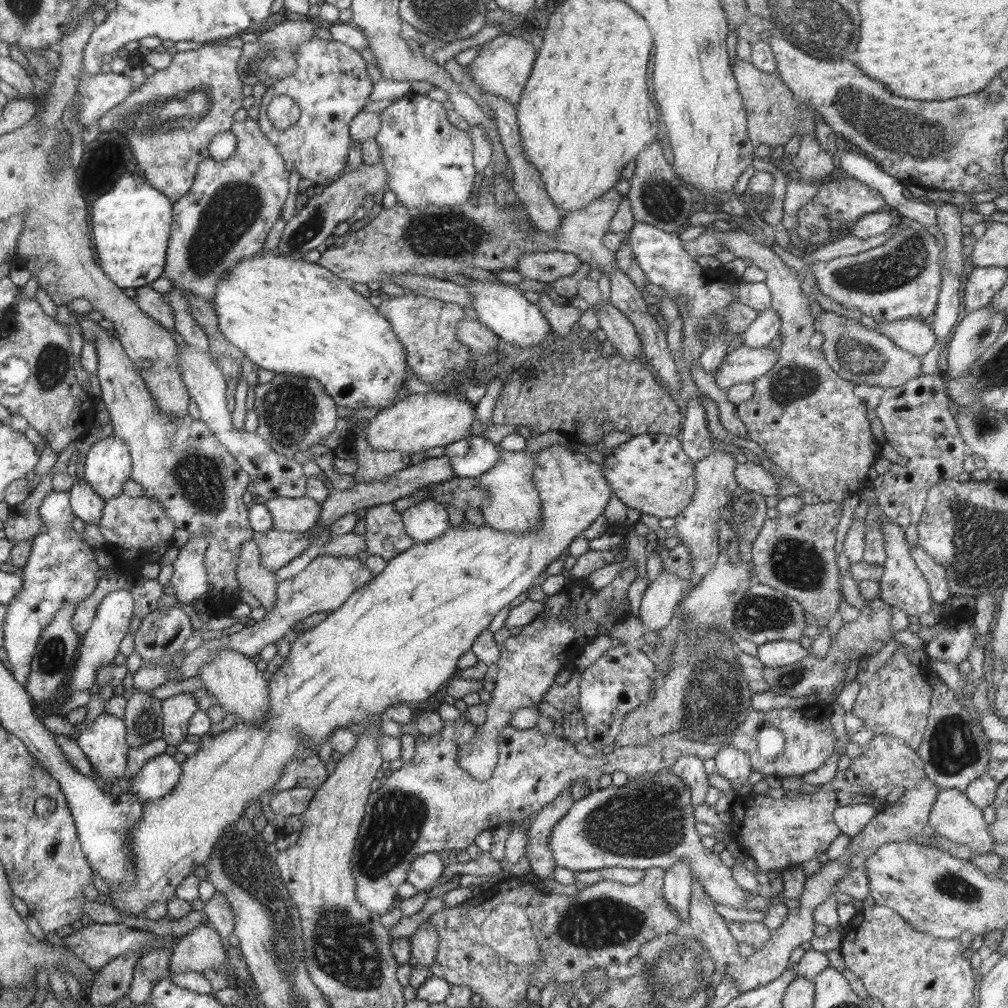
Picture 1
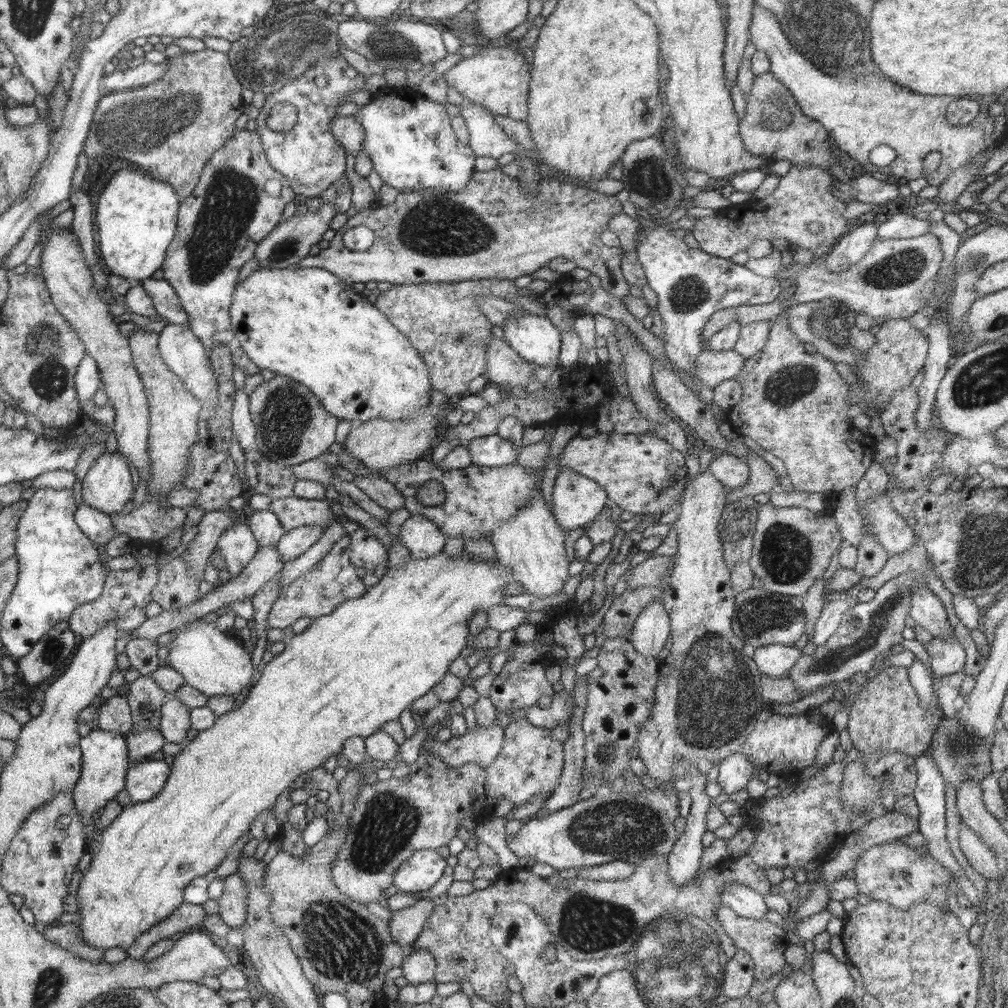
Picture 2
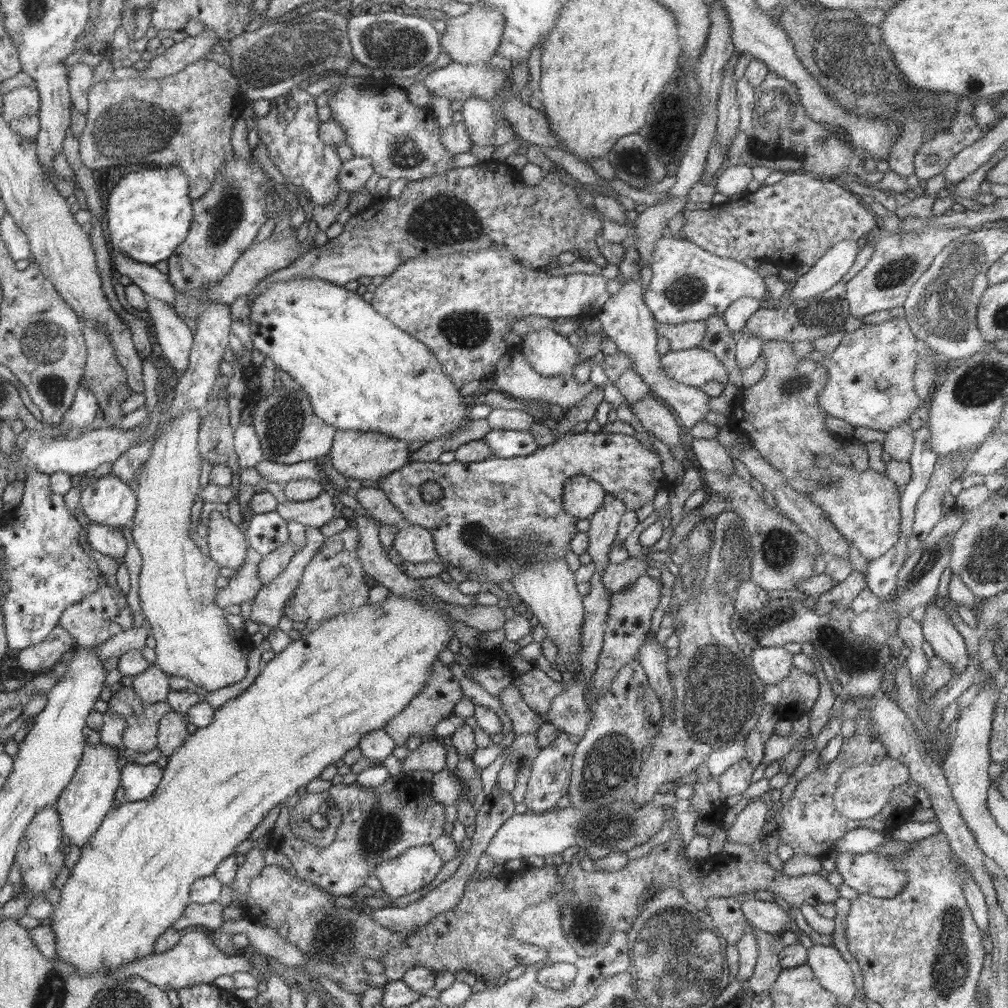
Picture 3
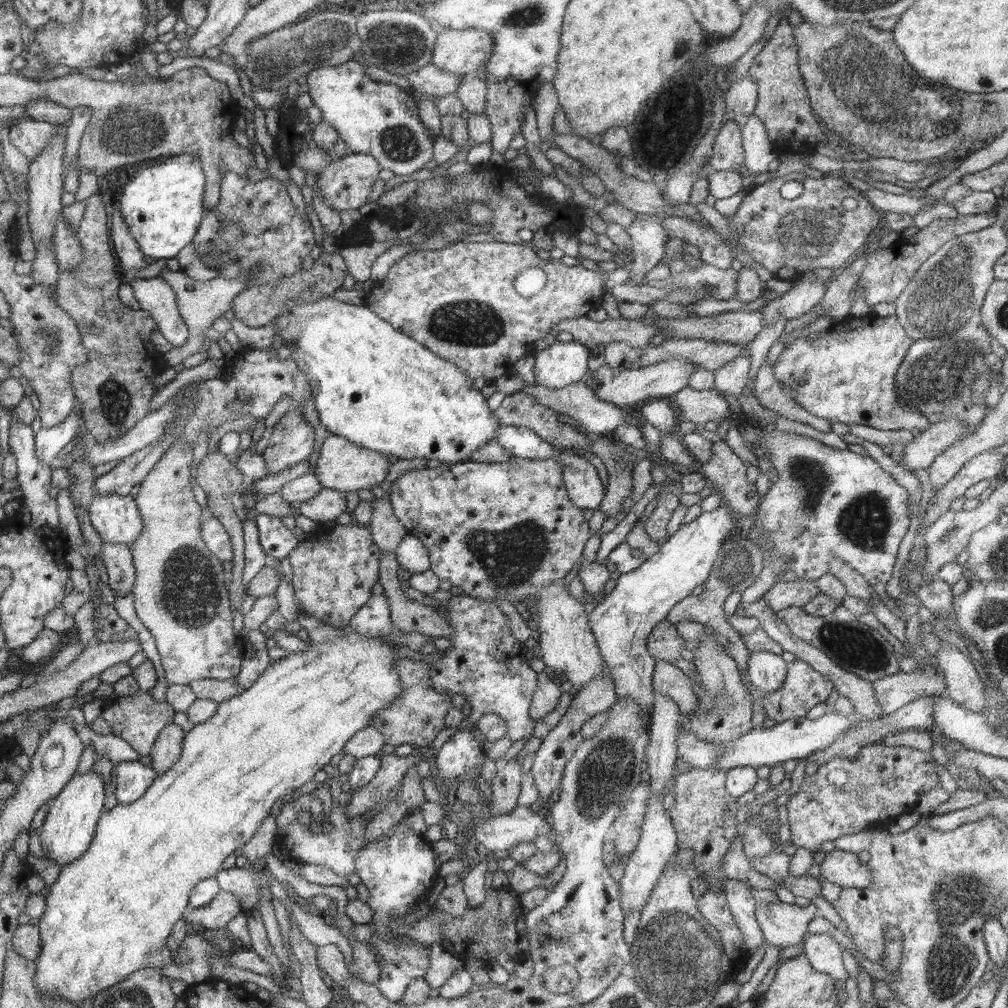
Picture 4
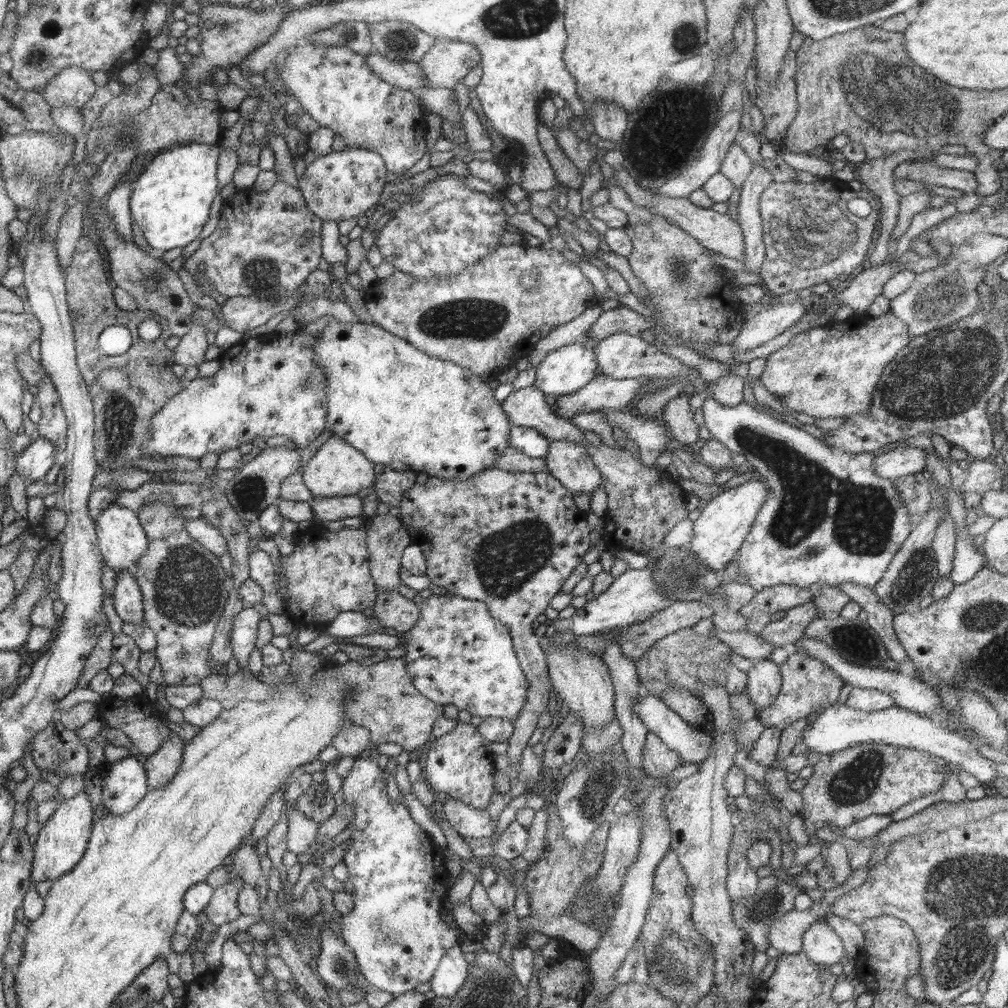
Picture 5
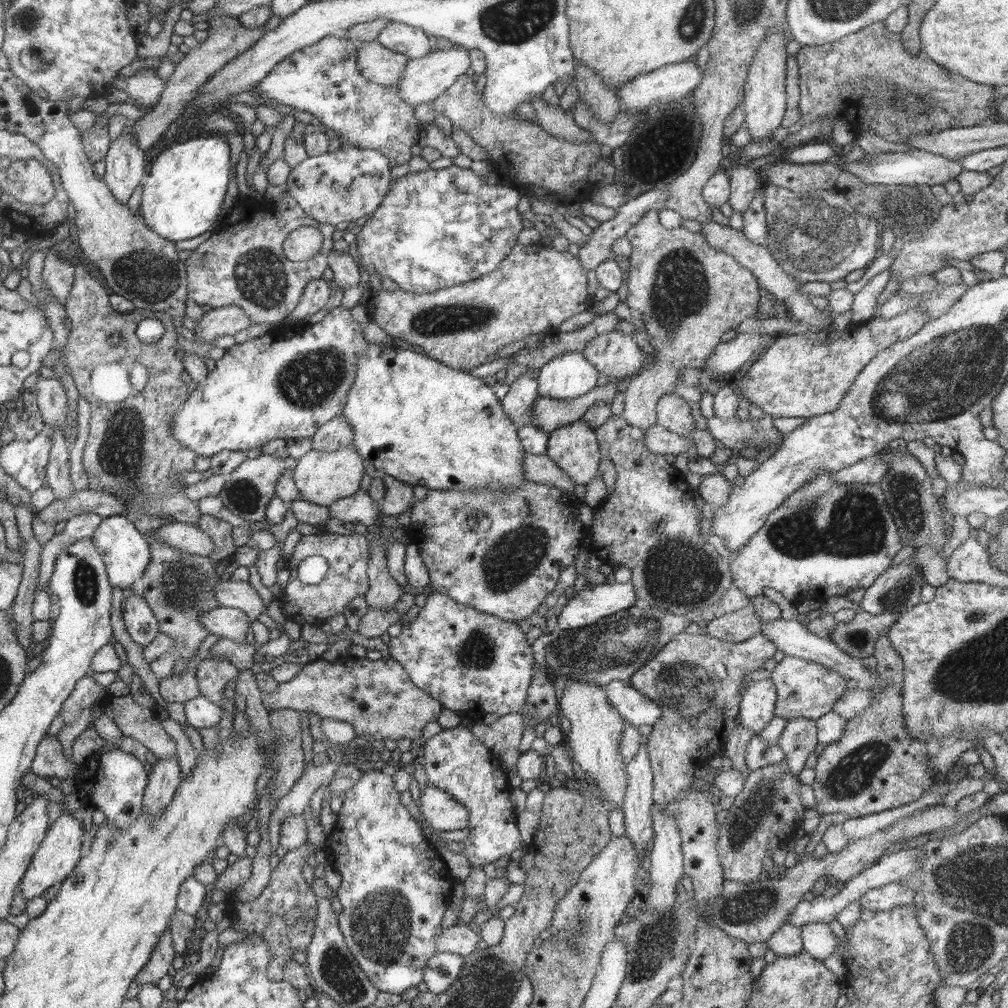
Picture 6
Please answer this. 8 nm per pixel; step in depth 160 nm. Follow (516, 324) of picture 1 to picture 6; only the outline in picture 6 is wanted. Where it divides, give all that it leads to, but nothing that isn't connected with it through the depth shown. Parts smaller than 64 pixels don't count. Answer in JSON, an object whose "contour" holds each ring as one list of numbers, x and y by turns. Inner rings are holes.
{"contour":[[567,352,539,368,541,397,567,400,589,393,598,384,598,369,582,352]]}

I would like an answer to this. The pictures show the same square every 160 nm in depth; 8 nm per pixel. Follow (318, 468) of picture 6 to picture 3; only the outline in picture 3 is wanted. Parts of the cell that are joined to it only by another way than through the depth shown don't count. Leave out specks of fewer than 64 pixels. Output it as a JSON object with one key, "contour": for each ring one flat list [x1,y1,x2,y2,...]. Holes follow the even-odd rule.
{"contour":[[337,430,330,449,330,462,332,466,345,477,354,480,381,481,395,470,409,463,412,452,406,449,403,440,384,436,379,432,362,432,361,430]]}

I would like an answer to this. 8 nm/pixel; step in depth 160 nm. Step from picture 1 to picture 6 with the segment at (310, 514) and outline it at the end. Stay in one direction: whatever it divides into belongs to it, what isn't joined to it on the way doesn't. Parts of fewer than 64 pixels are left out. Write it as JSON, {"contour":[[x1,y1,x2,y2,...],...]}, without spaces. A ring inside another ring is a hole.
{"contour":[[358,489,352,496,343,498,328,506,331,517,342,522,356,522,370,526,382,516,378,501,372,499,370,493]]}

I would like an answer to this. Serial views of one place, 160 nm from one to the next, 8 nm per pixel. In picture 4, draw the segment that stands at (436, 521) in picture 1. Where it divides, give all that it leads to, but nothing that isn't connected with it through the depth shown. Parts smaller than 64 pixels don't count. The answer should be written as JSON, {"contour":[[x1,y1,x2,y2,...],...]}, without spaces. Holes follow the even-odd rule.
{"contour":[[408,532,395,554,399,566,410,572,421,573,432,568,429,550,417,535]]}

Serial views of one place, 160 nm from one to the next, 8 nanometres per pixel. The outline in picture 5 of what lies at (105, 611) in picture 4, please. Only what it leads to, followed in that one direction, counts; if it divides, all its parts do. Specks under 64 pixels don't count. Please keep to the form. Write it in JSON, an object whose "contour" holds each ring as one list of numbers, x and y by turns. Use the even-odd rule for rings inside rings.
{"contour":[[118,632,113,637,113,652,114,661,122,665,126,674,134,677,136,682,140,683,140,686,143,687,143,692,145,692,150,684,150,678,148,675,142,674,138,668,139,659,143,652,138,648,135,641,126,634,123,634,123,632]]}

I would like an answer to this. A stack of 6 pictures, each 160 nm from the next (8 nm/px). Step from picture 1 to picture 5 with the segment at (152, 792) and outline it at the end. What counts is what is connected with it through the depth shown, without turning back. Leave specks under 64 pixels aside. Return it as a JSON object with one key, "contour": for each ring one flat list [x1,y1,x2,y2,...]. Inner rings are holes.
{"contour":[[140,757,118,759,110,768,99,766,102,785,102,804,112,814,120,815,136,809,148,793,148,771,140,764]]}

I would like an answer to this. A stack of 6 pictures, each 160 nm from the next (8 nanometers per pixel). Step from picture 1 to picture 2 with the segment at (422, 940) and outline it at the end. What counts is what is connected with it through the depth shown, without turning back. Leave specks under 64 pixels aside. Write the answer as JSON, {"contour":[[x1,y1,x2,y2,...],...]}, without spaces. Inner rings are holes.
{"contour":[[418,948,408,953,401,966,403,976,410,984,420,985,436,981,437,961,427,948]]}

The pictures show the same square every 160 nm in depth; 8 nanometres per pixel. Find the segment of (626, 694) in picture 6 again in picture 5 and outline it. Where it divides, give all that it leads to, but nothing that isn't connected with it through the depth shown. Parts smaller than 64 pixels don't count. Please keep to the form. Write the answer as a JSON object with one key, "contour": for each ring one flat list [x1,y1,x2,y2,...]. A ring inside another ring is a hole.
{"contour":[[642,695,634,704,633,711,639,715,649,732,656,734,670,748,677,753,686,764,702,762,712,751,712,738,709,733,696,729,687,723,679,714,670,710,660,697]]}

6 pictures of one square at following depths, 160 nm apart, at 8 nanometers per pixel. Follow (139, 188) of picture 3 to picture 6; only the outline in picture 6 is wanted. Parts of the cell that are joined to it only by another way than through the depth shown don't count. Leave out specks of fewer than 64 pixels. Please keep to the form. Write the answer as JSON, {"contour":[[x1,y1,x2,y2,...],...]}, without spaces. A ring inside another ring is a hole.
{"contour":[[208,135,174,144,155,159,143,180,140,213,152,230,170,242,190,240,218,220,230,182,230,146,226,136]]}

